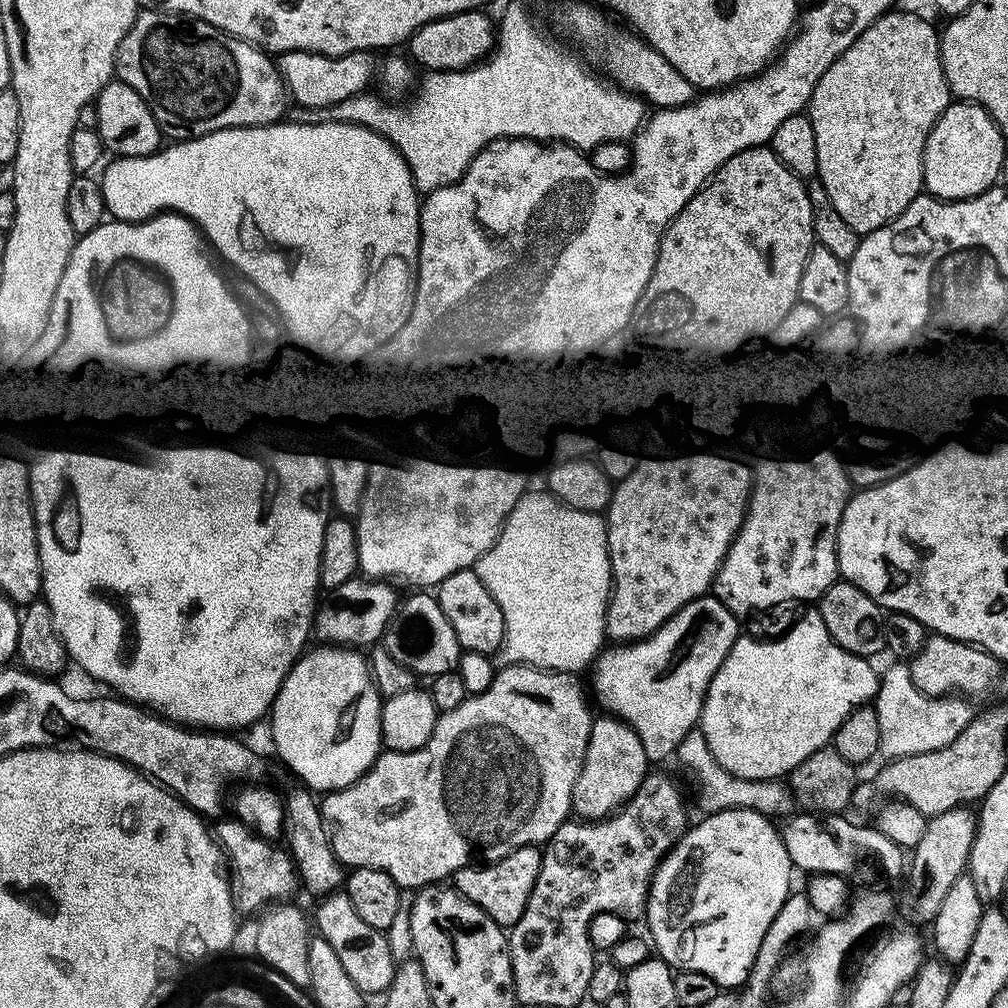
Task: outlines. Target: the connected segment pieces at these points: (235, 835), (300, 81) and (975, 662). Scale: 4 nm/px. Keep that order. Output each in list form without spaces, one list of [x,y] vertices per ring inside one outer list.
[[[235,818],[222,821],[214,828],[214,835],[230,861],[232,899],[241,913],[259,913],[277,902],[287,901],[291,897],[288,895],[298,888],[295,863],[281,845],[279,848],[279,843],[257,836],[248,825]]]
[[[285,52],[279,57],[278,67],[280,69],[280,77],[284,80],[284,86],[288,89],[289,97],[291,97],[291,99],[295,101],[299,107],[313,108],[314,106],[334,106],[334,102],[346,102],[346,98],[361,95],[361,93],[367,89],[364,87],[366,87],[367,84],[371,82],[371,80],[373,83],[374,73],[377,71],[378,64],[377,61],[372,61],[372,58],[374,58],[372,52],[351,52],[345,56],[323,56],[317,52]]]
[[[935,634],[929,635],[916,656],[908,664],[910,678],[927,696],[968,694],[988,688],[1000,676],[1001,661],[974,644]]]

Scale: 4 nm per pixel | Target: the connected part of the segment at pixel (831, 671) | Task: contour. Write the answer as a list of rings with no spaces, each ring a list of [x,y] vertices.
[[[816,610],[806,613],[793,626],[792,632],[778,637],[777,640],[751,640],[747,634],[741,635],[739,640],[734,642],[733,648],[726,654],[721,668],[714,674],[714,678],[709,684],[708,693],[705,696],[704,708],[701,710],[698,727],[704,732],[706,742],[710,746],[710,754],[714,754],[716,761],[726,771],[738,778],[775,780],[787,777],[800,762],[809,758],[815,751],[825,747],[831,741],[833,734],[838,730],[838,726],[842,726],[842,722],[855,708],[863,708],[869,702],[875,701],[876,692],[880,689],[880,676],[868,664],[871,663],[865,657],[855,656],[846,650],[842,650],[842,646],[838,646],[834,642],[834,638],[830,638],[830,630],[826,630],[826,622],[822,622],[820,613]]]

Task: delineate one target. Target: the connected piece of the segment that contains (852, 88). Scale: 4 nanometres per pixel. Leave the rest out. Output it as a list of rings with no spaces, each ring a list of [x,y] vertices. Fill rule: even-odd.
[[[896,11],[885,12],[870,27],[862,30],[862,34],[858,34],[855,42],[836,58],[834,66],[830,66],[830,70],[826,70],[826,74],[822,74],[822,78],[818,78],[818,86],[814,86],[814,94],[806,109],[806,114],[814,126],[814,142],[818,149],[818,166],[816,167],[818,183],[826,190],[834,210],[838,210],[838,214],[842,214],[846,226],[850,226],[850,230],[861,234],[867,234],[886,226],[891,220],[898,218],[902,214],[902,210],[906,210],[906,206],[910,206],[910,202],[914,202],[916,196],[921,195],[924,186],[924,147],[928,141],[930,130],[948,109],[950,103],[948,83],[944,77],[944,67],[940,57],[938,28],[935,28],[930,21],[915,16],[912,12]]]

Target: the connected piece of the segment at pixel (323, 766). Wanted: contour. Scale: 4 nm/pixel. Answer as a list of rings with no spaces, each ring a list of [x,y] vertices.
[[[316,646],[313,652],[305,651],[286,674],[270,709],[272,740],[281,762],[300,776],[301,785],[317,793],[350,786],[382,751],[381,703],[363,651],[347,646]]]

